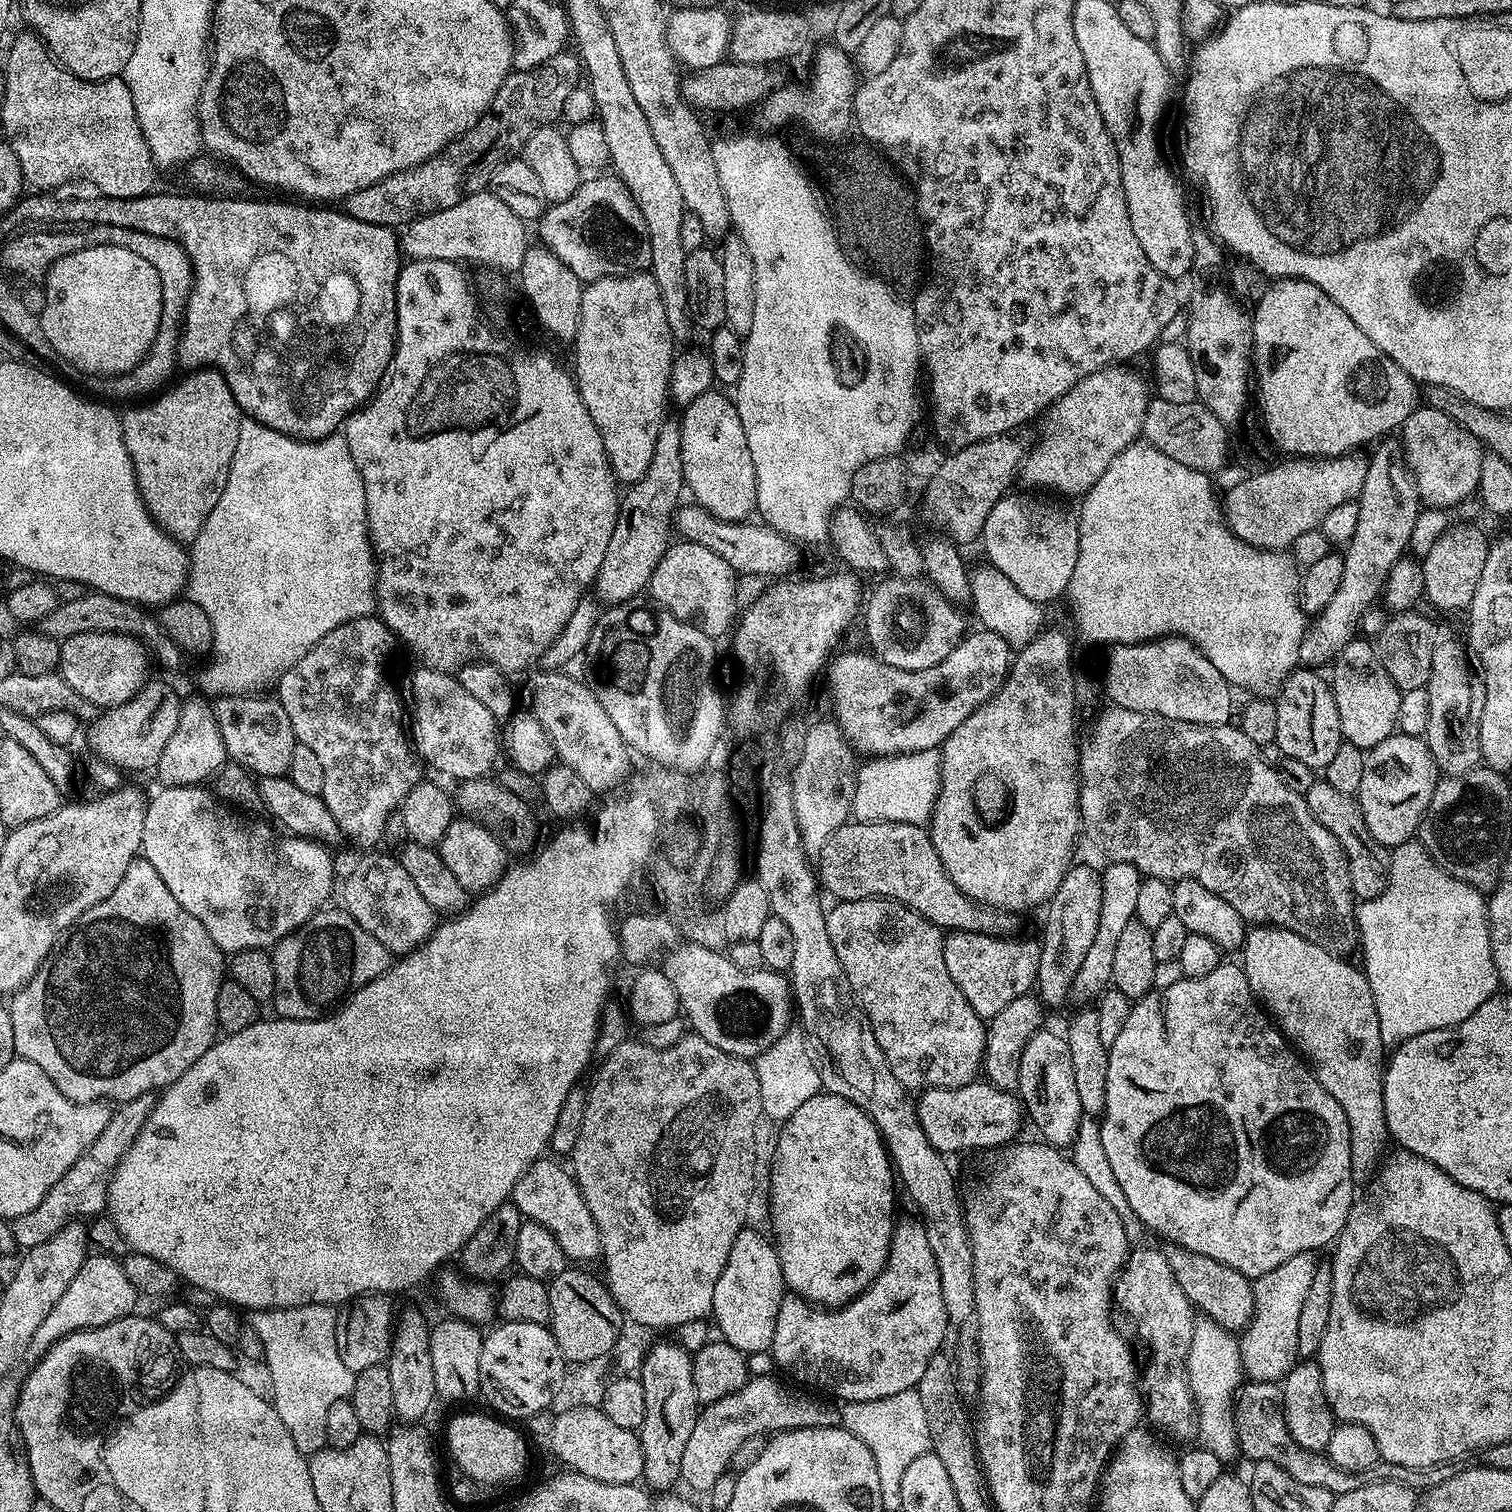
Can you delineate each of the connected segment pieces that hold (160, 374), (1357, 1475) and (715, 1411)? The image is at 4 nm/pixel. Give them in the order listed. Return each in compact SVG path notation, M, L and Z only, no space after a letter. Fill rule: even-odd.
M116 226L116 232L96 232L96 236L100 236L100 240L104 240L104 236L108 236L108 241L112 240L112 236L116 236L114 246L128 244L126 250L131 250L133 254L146 258L146 262L150 262L150 266L154 266L154 270L158 270L158 278L162 282L164 291L164 313L160 319L160 329L154 338L152 349L144 357L144 361L138 366L134 366L131 372L124 373L123 376L101 379L95 395L108 402L132 400L135 396L148 398L159 393L169 383L167 380L171 378L172 371L177 371L178 368L178 342L180 341L180 332L184 329L184 315L192 293L194 279L192 263L181 244L171 239L162 238L158 234L146 234L142 230L130 230L126 226Z
M1261 1380L1241 1383L1240 1390L1234 1397L1234 1411L1236 1414L1236 1437L1240 1443L1241 1453L1245 1457L1248 1455L1249 1461L1269 1460L1274 1462L1274 1466L1282 1466L1282 1470L1286 1470L1286 1474L1290 1474L1290 1478L1298 1478L1298 1482L1306 1482L1306 1486L1322 1486L1322 1490L1330 1490L1333 1497L1346 1494L1350 1490L1358 1490L1366 1482L1365 1473L1342 1470L1338 1466L1334 1466L1334 1462L1330 1462L1327 1455L1314 1450L1306 1450L1302 1446L1298 1446L1298 1442L1294 1442L1294 1438L1290 1438L1290 1430L1286 1426L1284 1417L1282 1392L1275 1383L1262 1382Z
M774 1376L751 1377L739 1390L705 1405L697 1413L693 1433L682 1454L680 1477L683 1483L700 1491L700 1494L707 1493L714 1482L725 1475L734 1452L748 1438L790 1429L834 1428L841 1425L841 1409L837 1403L830 1400L824 1403L819 1395L812 1395L802 1388L795 1389L793 1393L776 1379Z

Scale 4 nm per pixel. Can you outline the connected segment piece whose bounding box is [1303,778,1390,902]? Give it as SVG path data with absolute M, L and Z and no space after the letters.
M1318 778L1303 798L1308 803L1308 808L1314 814L1314 818L1318 818L1318 822L1322 822L1322 826L1326 826L1326 830L1330 830L1330 834L1334 834L1334 838L1338 838L1338 842L1344 851L1344 857L1348 860L1348 873L1350 874L1353 897L1360 902L1378 899L1384 893L1384 887L1388 884L1390 852L1384 845L1376 841L1374 834L1370 834L1370 830L1366 826L1366 818L1362 818L1362 810L1357 797L1342 794L1340 791L1334 790L1334 786L1330 786L1328 780Z

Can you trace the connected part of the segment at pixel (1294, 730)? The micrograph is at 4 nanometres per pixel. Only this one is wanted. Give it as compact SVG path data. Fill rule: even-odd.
M1304 666L1299 670L1293 670L1288 673L1288 679L1285 680L1284 686L1280 690L1280 695L1275 697L1274 700L1278 710L1276 744L1281 748L1282 756L1298 758L1298 762L1306 762L1306 766L1310 766L1314 770L1322 770L1334 758L1334 754L1338 751L1338 746L1342 742L1342 737L1340 734L1338 706L1332 697L1329 681L1325 677L1323 680L1316 672L1319 671Z

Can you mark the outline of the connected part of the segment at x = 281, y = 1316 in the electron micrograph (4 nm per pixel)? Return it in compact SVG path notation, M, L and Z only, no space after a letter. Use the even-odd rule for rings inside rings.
M331 1304L266 1308L251 1313L250 1327L262 1338L262 1364L268 1367L272 1379L270 1403L282 1418L282 1426L290 1430L294 1446L306 1457L326 1447L326 1414L334 1402L349 1399L354 1390L356 1373L346 1370L342 1358L338 1358L336 1314Z

